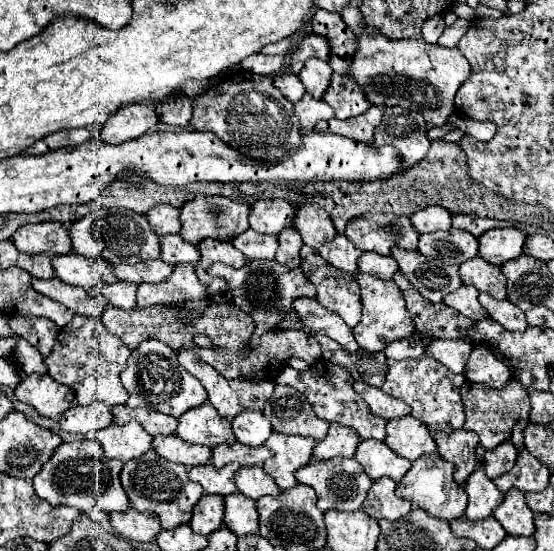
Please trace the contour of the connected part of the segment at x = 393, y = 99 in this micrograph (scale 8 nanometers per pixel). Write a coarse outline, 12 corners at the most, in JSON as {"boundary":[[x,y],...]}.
{"boundary":[[361,34],[347,76],[375,106],[445,126],[457,48]]}

